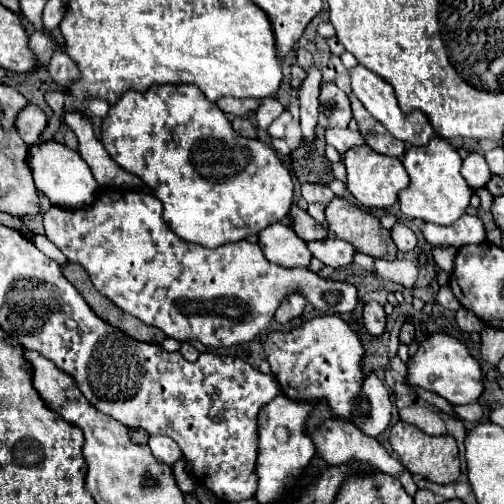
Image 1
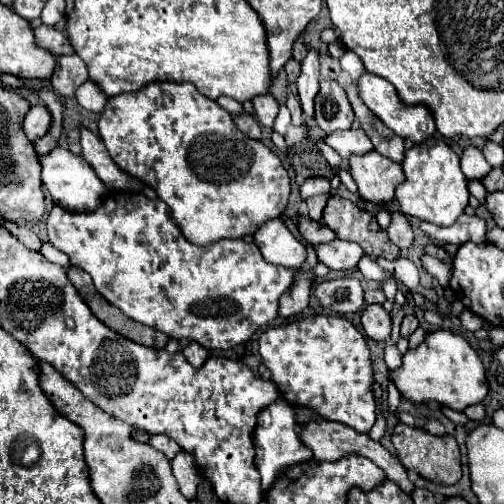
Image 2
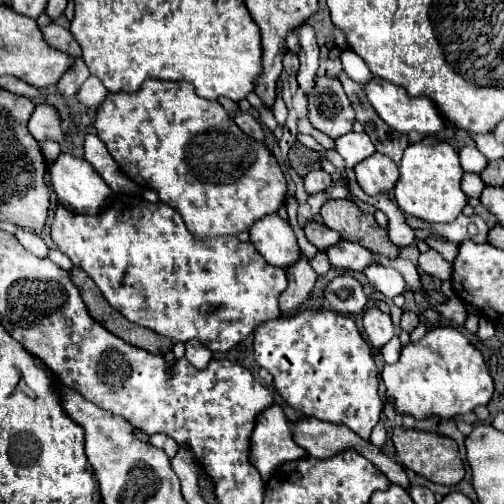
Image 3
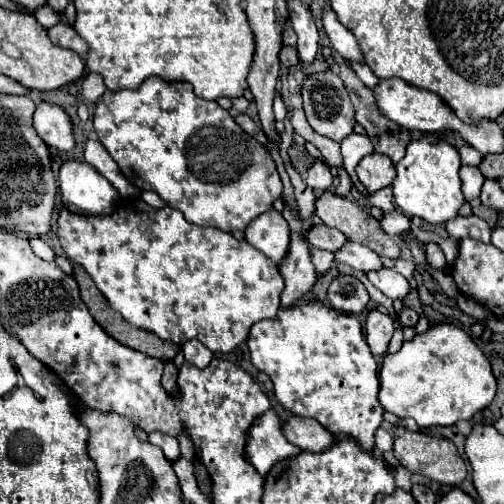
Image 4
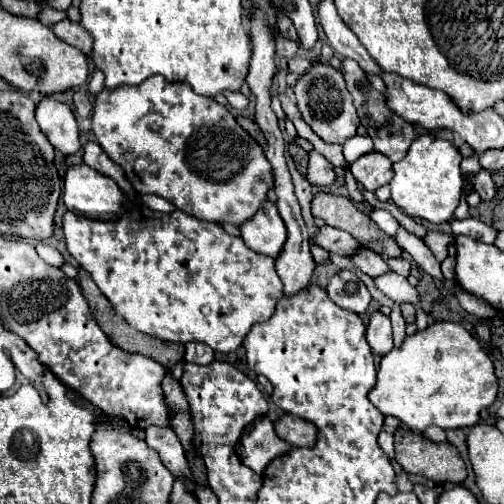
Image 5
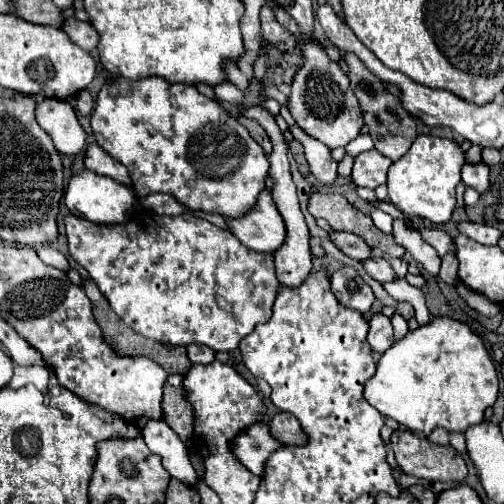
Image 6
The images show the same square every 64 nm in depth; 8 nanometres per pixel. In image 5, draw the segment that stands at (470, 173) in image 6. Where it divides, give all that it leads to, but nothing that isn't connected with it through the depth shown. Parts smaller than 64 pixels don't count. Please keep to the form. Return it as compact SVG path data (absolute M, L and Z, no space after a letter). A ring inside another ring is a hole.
M480 170L480 174L474 176L472 182L474 182L474 188L476 188L476 192L480 194L480 198L484 202L488 202L488 200L492 200L496 196L496 184L492 182L492 176L488 172Z

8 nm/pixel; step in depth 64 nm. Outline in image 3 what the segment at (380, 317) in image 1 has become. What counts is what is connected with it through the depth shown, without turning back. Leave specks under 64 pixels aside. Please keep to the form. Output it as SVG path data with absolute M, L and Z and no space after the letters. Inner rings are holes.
M378 306L368 308L364 312L364 332L372 340L372 346L380 350L394 336L394 326L390 320L390 314L382 312Z

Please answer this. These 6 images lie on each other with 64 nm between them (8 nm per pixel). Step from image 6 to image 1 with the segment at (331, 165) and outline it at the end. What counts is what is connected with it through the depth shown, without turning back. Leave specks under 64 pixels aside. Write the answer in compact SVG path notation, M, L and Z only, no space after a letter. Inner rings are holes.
M304 184L302 186L302 198L308 204L320 204L320 206L328 206L334 200L334 194L328 186L318 186L318 184Z

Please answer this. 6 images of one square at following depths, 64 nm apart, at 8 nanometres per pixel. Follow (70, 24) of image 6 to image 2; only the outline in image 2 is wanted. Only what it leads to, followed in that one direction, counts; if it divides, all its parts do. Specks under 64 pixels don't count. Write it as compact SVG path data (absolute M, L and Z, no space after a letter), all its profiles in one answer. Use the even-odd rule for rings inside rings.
M38 26L34 30L36 36L36 44L40 44L40 48L52 52L52 56L62 56L62 54L72 54L72 46L66 38L66 34L58 32L52 26Z

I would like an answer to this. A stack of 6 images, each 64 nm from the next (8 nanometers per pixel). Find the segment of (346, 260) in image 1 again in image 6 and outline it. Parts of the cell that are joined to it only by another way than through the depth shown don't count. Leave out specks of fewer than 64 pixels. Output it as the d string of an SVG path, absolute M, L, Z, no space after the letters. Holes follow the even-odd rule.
M372 256L372 258L362 260L362 266L364 266L366 274L372 276L374 280L378 280L378 282L390 282L390 280L396 278L396 274L394 274L392 266L388 264L388 260L384 260L380 256Z

